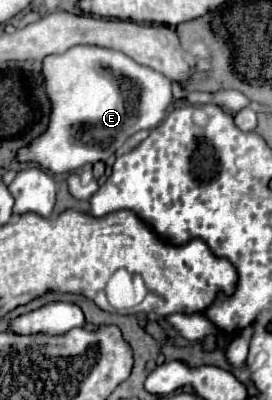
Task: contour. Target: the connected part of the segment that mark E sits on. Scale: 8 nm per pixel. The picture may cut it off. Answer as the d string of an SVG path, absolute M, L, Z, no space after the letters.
M75 45L67 49L61 55L49 55L43 59L43 75L45 75L45 89L47 95L53 101L51 121L47 131L35 139L29 147L19 151L19 161L35 161L43 169L49 169L53 173L67 173L83 167L85 163L97 163L107 161L129 135L141 129L153 129L163 121L167 107L173 101L171 95L171 81L145 67L135 63L125 53L105 49L105 47L93 47L93 45Z

